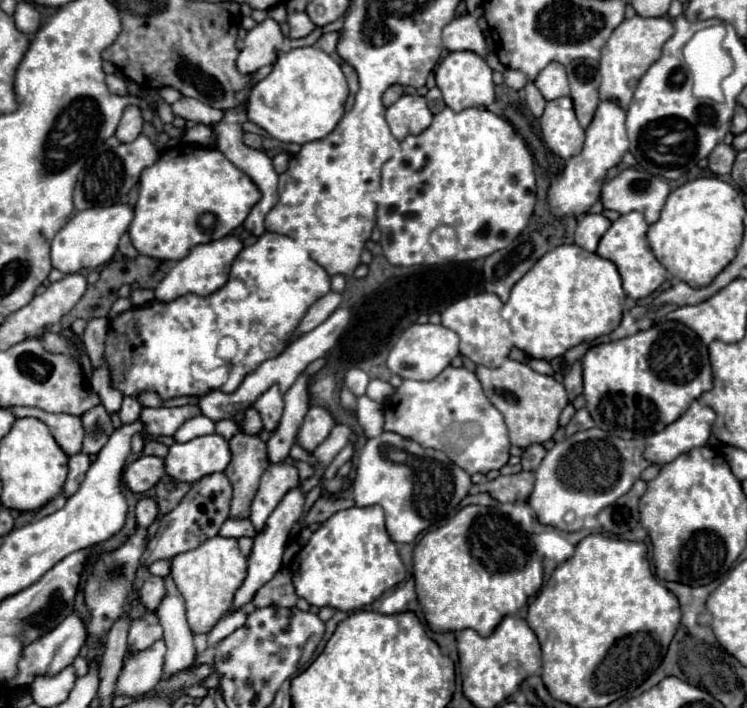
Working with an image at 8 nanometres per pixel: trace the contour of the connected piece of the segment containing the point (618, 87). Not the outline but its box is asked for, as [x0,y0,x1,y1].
[600,14,674,108]

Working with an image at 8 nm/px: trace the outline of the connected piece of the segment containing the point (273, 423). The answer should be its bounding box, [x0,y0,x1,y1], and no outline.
[252,386,284,432]

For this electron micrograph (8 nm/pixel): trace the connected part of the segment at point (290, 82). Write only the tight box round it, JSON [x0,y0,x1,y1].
[246,46,348,144]

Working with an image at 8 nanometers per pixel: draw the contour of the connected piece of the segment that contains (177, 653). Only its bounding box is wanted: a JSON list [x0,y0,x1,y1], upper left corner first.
[158,574,196,678]

